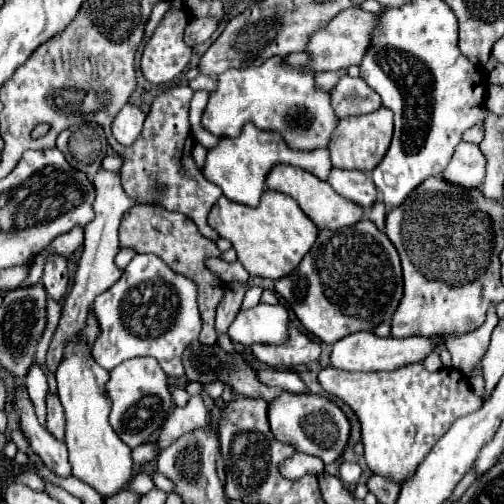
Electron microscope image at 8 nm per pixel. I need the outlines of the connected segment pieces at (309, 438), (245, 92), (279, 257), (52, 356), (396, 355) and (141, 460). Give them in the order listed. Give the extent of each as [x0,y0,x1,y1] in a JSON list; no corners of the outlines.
[[268,392,350,464],[202,56,338,150],[208,190,316,280],[46,168,138,374],[330,332,448,372],[132,442,158,464]]

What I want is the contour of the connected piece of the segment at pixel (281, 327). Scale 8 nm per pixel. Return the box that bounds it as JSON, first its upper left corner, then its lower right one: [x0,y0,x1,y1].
[228,302,288,346]

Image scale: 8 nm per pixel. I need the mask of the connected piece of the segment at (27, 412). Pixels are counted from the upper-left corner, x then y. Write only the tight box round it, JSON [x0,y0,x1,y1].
[14,388,70,476]

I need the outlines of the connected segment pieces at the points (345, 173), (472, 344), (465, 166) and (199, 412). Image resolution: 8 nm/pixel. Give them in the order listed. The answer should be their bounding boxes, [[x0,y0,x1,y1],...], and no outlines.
[[326,168,376,208],[436,308,496,374],[442,140,486,188],[156,396,210,450]]

